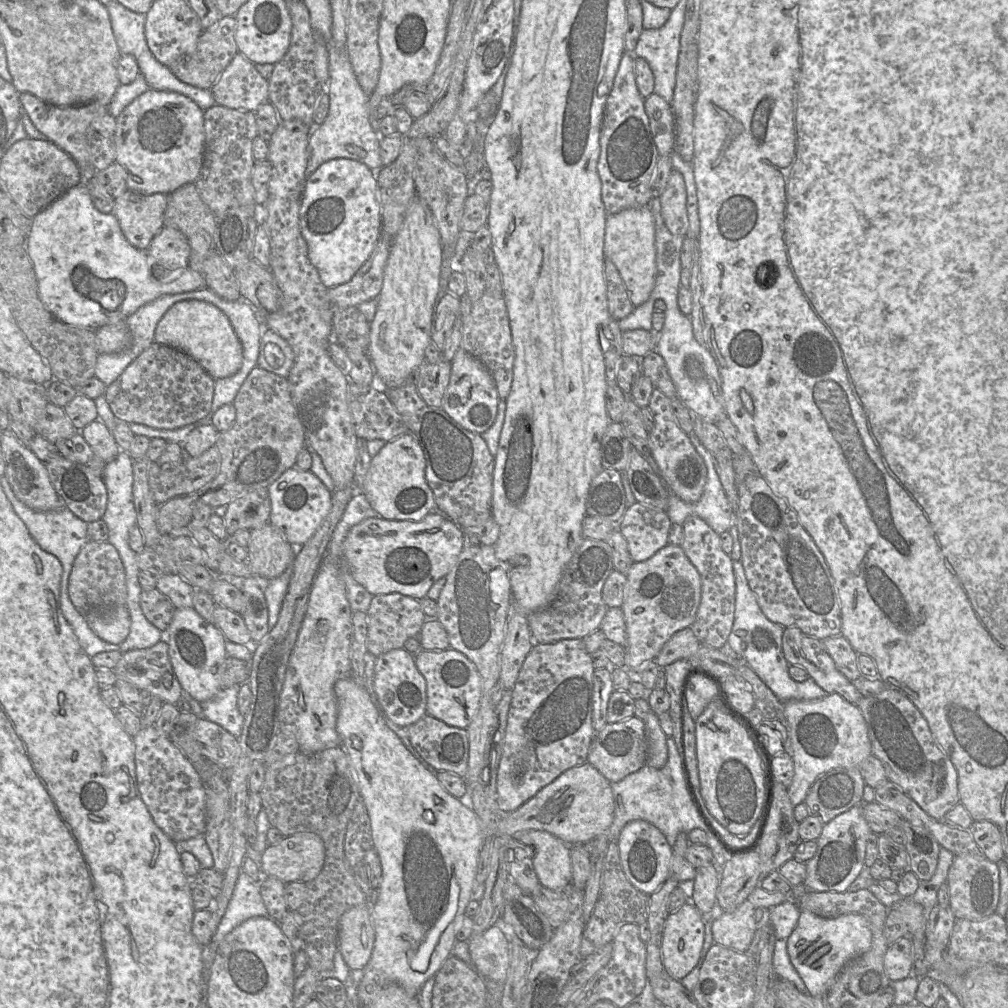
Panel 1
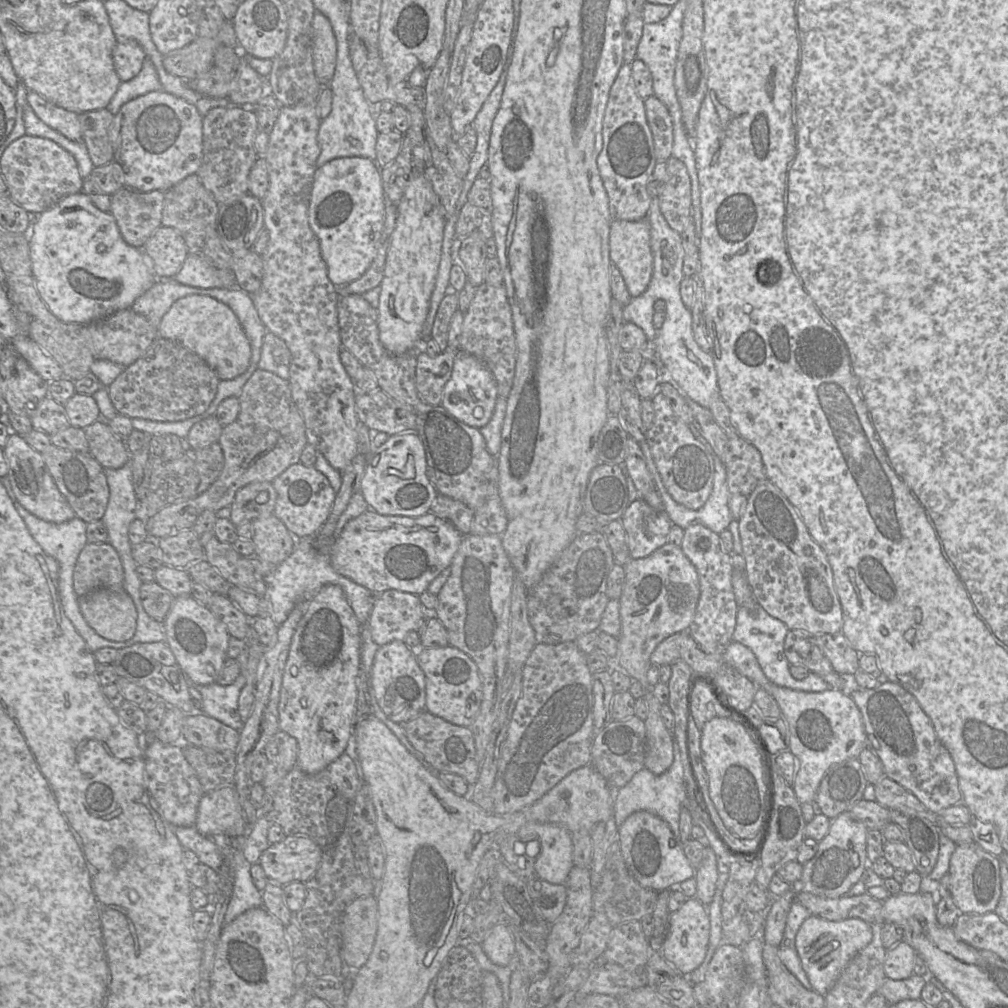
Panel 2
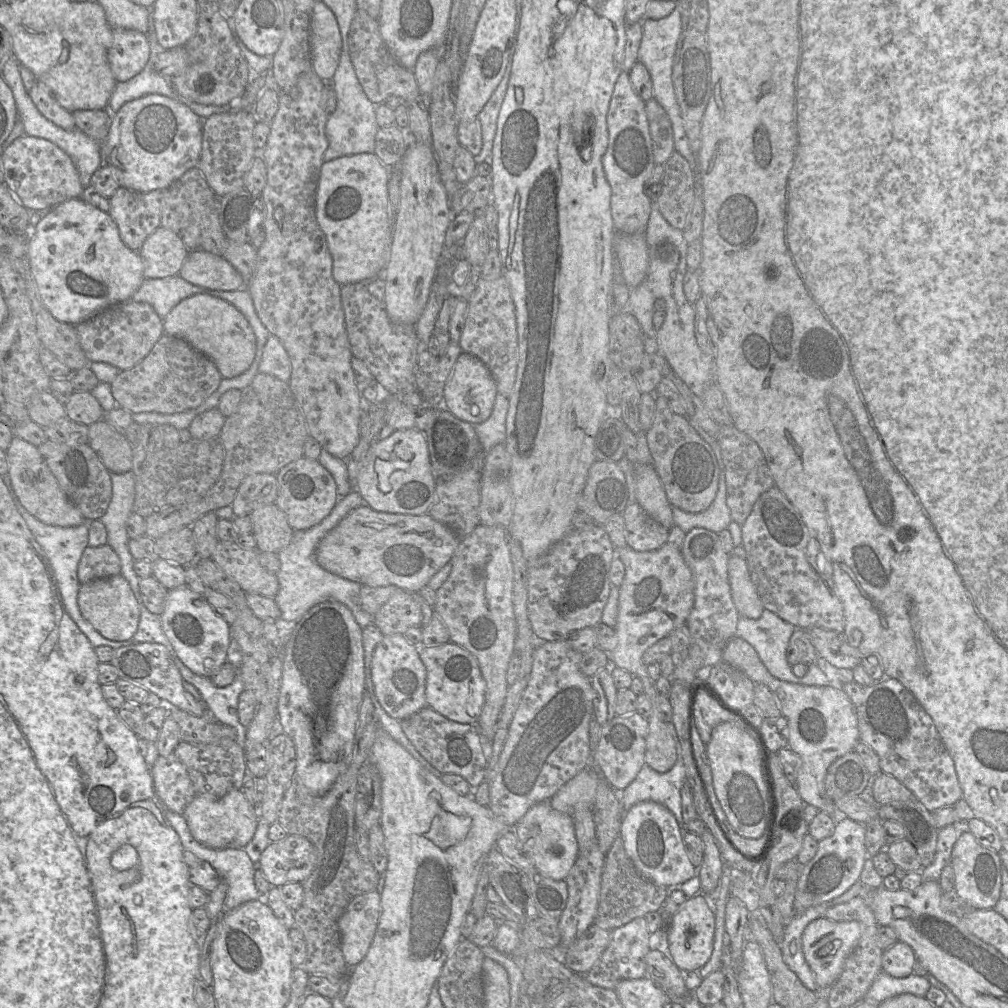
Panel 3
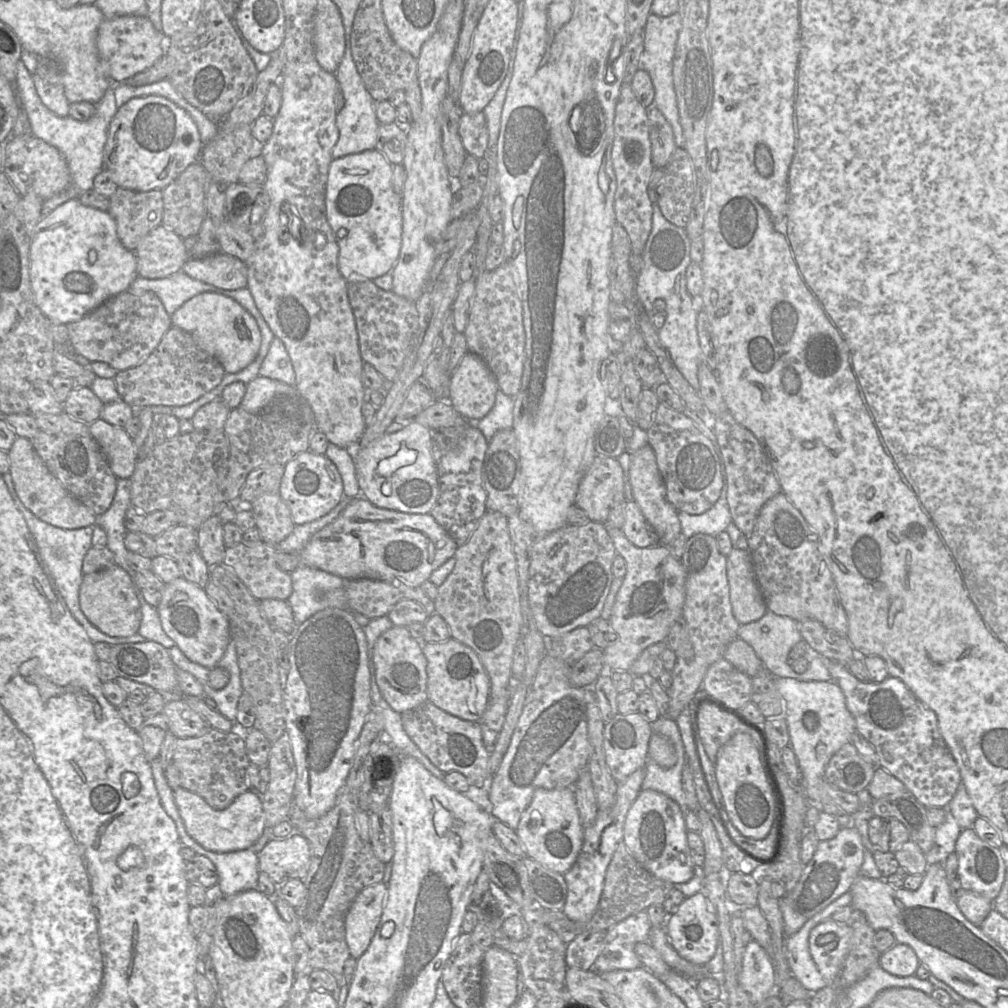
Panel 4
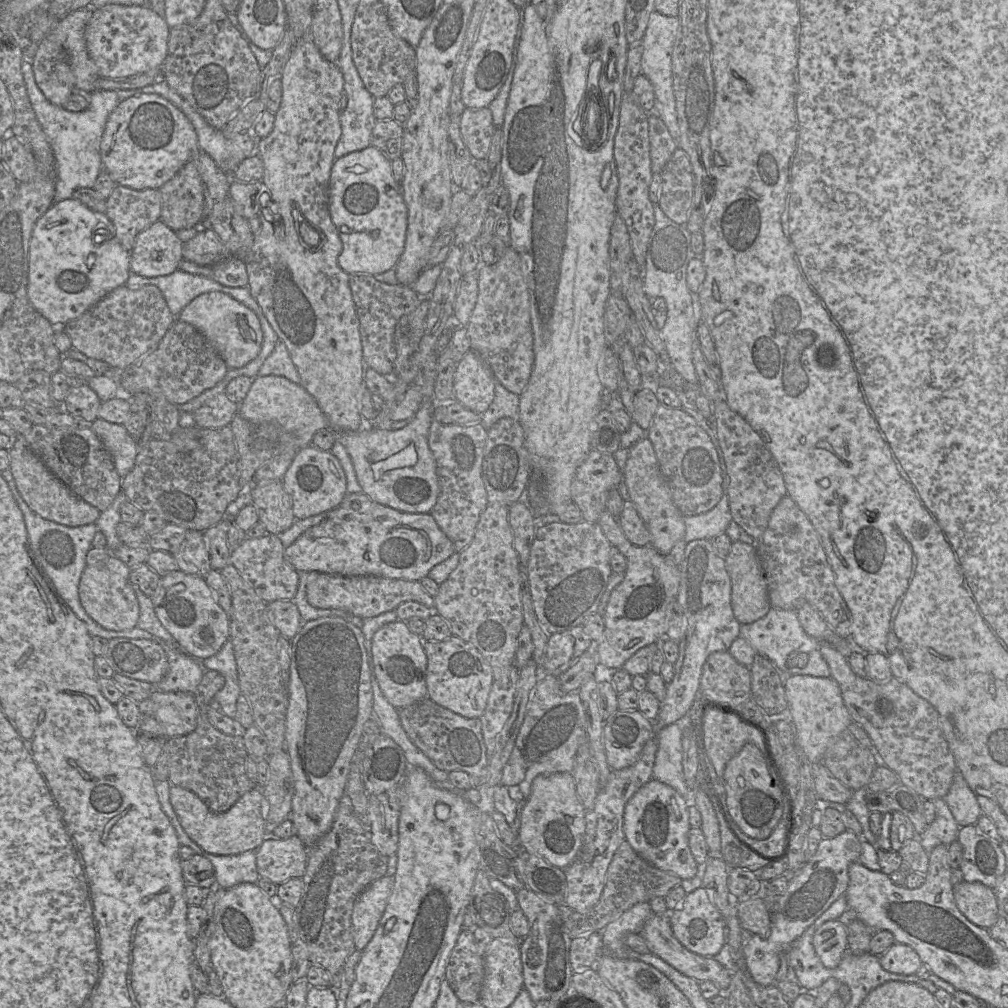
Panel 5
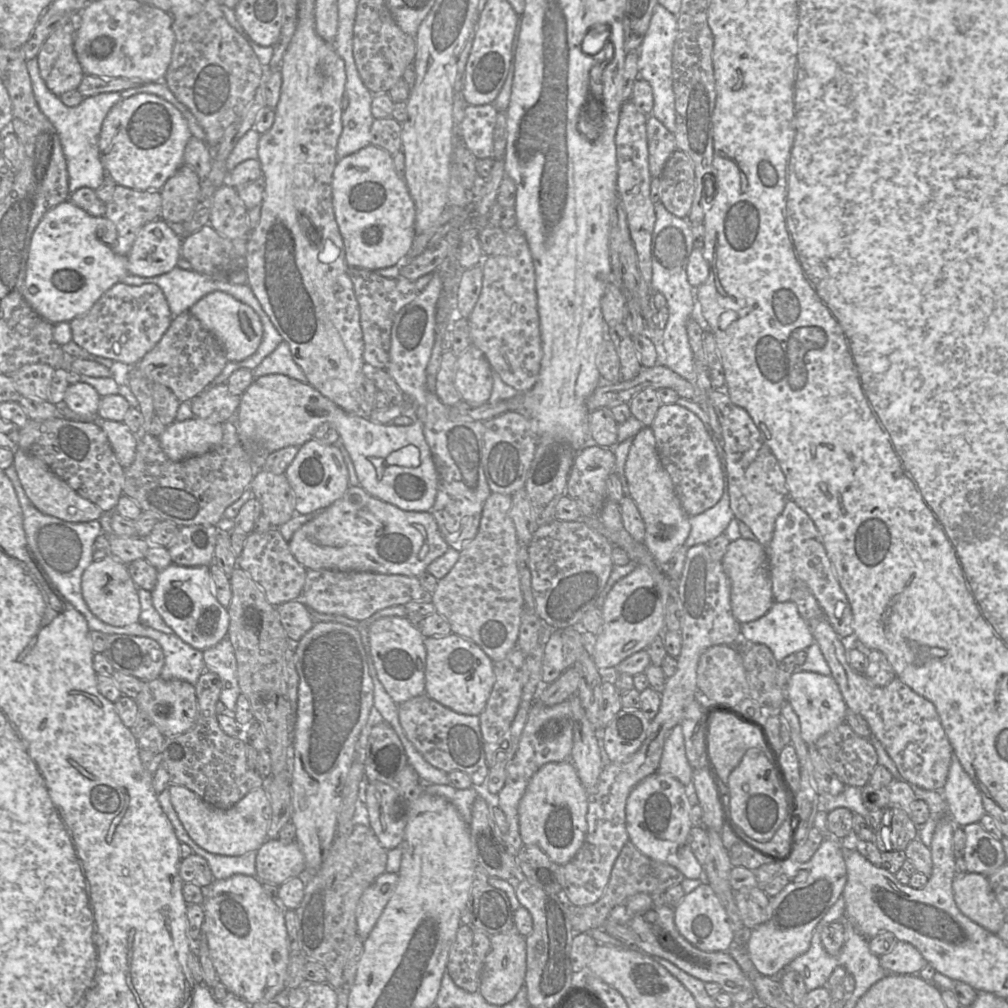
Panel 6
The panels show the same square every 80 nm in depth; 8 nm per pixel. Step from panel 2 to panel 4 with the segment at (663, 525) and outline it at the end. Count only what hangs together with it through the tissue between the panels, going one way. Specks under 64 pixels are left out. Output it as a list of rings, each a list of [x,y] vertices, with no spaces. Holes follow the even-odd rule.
[[[635,501],[624,502],[624,524],[621,529],[628,541],[636,547],[646,548],[660,543],[658,535]]]

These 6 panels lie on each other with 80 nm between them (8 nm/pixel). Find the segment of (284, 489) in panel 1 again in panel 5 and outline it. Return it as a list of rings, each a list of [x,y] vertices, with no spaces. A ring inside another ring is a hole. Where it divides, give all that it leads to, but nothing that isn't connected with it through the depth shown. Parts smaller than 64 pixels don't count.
[[[312,444],[297,451],[282,478],[285,491],[291,498],[294,517],[302,520],[336,508],[347,495],[346,476],[339,460],[330,452]]]

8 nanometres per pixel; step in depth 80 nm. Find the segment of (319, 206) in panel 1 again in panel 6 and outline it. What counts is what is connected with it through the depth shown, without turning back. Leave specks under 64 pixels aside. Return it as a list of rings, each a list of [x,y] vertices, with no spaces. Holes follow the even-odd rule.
[[[370,144],[339,160],[333,172],[332,202],[349,267],[376,271],[395,266],[408,255],[416,236],[415,205],[386,150]]]

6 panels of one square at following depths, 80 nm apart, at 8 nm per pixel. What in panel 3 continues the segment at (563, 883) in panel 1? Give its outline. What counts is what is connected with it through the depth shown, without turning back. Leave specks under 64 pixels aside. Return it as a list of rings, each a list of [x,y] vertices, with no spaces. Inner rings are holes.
[[[548,801],[533,805],[514,827],[518,839],[523,842],[523,852],[532,860],[536,869],[554,880],[565,880],[578,855],[573,816],[551,807]]]

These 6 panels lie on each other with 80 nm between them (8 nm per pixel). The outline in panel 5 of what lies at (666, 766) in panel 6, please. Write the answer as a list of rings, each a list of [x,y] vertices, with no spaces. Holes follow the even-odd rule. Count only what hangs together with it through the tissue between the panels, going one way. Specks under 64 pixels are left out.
[[[672,723],[656,732],[658,750],[653,766],[652,778],[675,789],[693,806],[693,791],[685,783],[682,766],[682,731]]]

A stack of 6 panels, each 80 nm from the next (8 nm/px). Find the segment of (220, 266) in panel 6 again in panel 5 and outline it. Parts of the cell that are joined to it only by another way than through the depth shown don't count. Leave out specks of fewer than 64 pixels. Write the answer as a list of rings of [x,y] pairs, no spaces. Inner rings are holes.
[[[200,227],[198,233],[183,243],[183,259],[197,265],[213,265],[231,256],[214,230]]]

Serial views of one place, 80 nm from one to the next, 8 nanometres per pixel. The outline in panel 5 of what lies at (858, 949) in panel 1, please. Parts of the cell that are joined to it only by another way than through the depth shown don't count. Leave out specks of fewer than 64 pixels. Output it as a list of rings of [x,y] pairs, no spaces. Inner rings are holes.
[[[839,920],[825,922],[814,933],[813,946],[825,967],[837,967],[848,948],[845,926]]]

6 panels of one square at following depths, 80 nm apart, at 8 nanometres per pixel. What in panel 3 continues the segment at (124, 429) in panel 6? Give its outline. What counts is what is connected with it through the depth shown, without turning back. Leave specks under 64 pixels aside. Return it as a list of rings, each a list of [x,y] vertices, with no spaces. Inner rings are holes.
[[[104,420],[88,425],[88,444],[110,473],[132,471],[132,445]]]

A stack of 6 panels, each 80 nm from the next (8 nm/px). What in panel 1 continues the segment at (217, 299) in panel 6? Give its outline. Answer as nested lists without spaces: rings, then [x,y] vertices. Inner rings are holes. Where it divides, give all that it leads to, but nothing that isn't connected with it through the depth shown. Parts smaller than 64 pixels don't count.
[[[183,300],[174,303],[159,320],[154,342],[182,350],[214,379],[235,374],[242,365],[242,346],[227,316],[211,303]]]

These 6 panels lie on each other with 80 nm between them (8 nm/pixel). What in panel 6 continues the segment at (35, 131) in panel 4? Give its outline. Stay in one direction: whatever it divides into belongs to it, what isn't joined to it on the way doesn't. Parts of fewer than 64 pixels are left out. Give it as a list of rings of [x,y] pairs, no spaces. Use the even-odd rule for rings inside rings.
[[[37,58],[27,60],[26,66],[37,104],[58,132],[67,165],[70,194],[79,188],[97,189],[103,178],[107,176],[99,157],[100,130],[109,110],[122,99],[120,92],[85,97],[79,105],[68,107],[47,87],[40,75]]]

